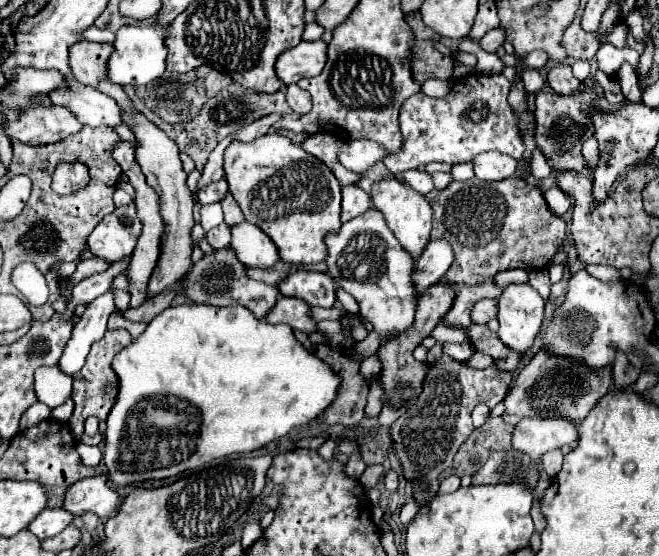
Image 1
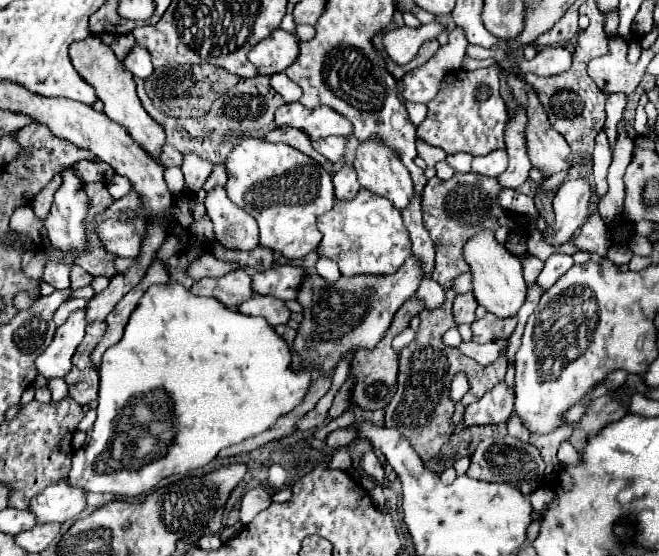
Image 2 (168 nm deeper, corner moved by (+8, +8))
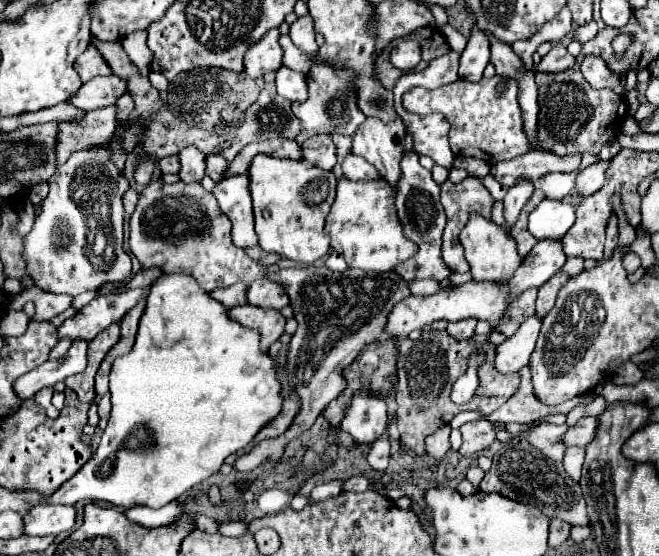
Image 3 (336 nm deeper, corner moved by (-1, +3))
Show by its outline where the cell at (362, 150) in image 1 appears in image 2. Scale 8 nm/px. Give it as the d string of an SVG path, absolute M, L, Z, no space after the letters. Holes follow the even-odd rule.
M329 136L325 140L317 140L313 142L313 148L323 154L329 162L337 162L343 158L345 152L345 138L343 136Z

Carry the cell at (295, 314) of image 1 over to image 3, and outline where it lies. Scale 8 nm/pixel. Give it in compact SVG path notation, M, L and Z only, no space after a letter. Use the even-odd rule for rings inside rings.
M242 305L228 309L228 317L246 329L260 333L260 349L266 351L284 333L286 319L276 309L258 309L254 305Z

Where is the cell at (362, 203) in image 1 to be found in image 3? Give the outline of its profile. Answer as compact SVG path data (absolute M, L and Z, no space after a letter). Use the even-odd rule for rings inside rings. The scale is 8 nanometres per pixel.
M348 153L348 157L342 163L342 171L352 181L358 181L358 179L368 179L370 181L370 179L378 177L378 171L374 169L374 165L370 165L366 159L362 159L354 153Z

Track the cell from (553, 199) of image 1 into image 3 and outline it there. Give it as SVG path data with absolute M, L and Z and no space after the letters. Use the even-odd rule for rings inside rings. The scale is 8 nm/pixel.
M600 161L600 163L596 163L596 165L592 165L592 167L578 173L576 191L578 191L580 197L590 197L592 193L602 189L606 167L608 167L608 161Z

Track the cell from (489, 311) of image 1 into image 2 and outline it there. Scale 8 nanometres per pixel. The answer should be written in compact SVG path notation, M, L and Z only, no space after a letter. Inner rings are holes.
M471 292L467 294L459 294L453 302L453 314L457 324L473 324L475 322L475 310L477 310L477 300L475 296L471 296Z

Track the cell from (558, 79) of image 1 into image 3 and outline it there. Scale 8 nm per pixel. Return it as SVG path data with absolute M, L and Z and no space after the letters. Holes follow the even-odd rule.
M554 45L544 57L542 61L536 65L538 71L546 71L546 73L556 73L556 71L564 71L568 67L572 67L576 63L576 59L566 51L564 45Z

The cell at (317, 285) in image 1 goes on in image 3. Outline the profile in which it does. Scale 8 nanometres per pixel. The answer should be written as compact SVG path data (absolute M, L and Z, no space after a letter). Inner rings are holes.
M258 279L248 287L248 303L254 307L262 307L262 309L276 309L280 311L282 307L288 305L288 297L286 291L282 289L282 285L268 281L268 279Z

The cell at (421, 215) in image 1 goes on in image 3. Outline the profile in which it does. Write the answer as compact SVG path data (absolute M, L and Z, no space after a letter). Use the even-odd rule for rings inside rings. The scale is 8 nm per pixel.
M370 117L352 135L352 153L366 157L366 161L378 169L380 177L396 187L400 177L404 137L406 127L400 119L384 123Z

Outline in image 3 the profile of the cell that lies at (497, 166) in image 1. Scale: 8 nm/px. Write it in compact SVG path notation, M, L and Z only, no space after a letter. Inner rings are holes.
M530 149L530 153L524 153L522 157L514 157L510 161L502 161L498 165L492 165L490 173L506 187L516 185L520 179L536 181L546 173L570 173L576 171L580 165L580 155L566 155L558 157L546 151L536 151Z

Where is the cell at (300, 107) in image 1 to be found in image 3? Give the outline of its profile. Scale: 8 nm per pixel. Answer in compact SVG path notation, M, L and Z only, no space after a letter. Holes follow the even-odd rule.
M282 67L276 71L276 87L278 87L278 95L290 101L304 101L308 97L306 75L294 73L288 67Z

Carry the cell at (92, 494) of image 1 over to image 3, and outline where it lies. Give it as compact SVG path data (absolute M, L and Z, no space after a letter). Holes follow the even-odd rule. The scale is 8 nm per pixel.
M72 505L34 507L24 515L24 535L58 535L74 527L76 511Z

